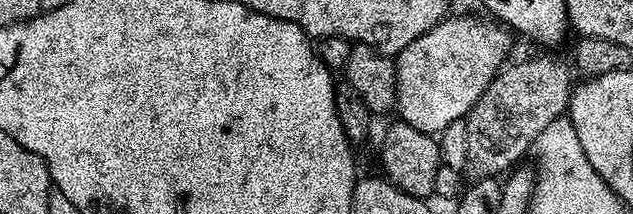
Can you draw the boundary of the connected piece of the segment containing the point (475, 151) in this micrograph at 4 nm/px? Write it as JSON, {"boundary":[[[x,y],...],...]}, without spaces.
{"boundary":[[[534,57],[531,61],[518,61],[507,64],[499,73],[494,76],[492,83],[484,91],[484,95],[480,95],[480,99],[474,106],[470,108],[469,113],[466,114],[464,120],[468,127],[468,169],[469,172],[474,172],[475,178],[480,177],[498,177],[499,175],[505,174],[507,171],[513,170],[515,166],[519,164],[518,161],[525,153],[529,154],[532,149],[532,143],[540,135],[540,131],[544,131],[544,127],[548,127],[548,123],[552,123],[557,117],[563,116],[567,112],[570,95],[576,84],[576,78],[574,73],[570,70],[570,65],[566,61],[561,61],[558,57]]]}

